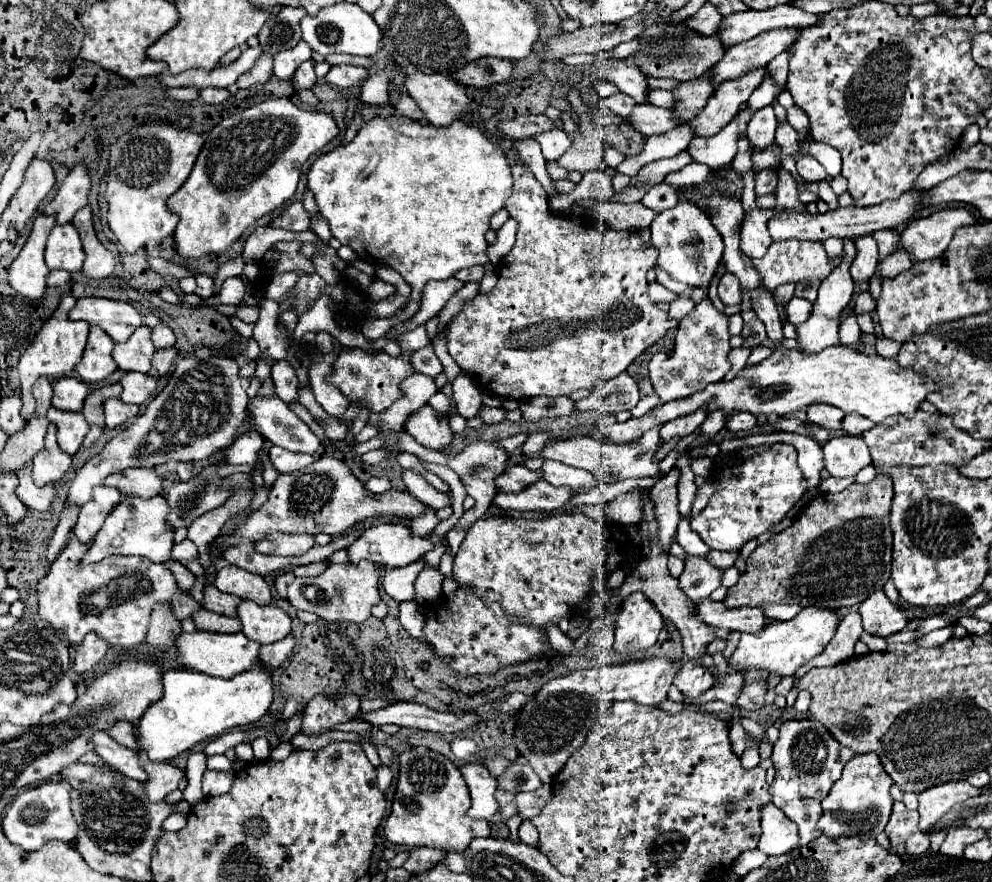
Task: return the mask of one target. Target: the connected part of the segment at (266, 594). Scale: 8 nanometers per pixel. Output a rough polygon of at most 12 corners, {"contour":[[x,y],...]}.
{"contour":[[235,565],[219,569],[215,587],[259,605],[273,603],[267,581]]}

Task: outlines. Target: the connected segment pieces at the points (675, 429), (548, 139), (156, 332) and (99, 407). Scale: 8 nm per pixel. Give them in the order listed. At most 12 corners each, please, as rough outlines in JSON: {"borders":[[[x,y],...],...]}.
{"borders":[[[697,409],[661,427],[661,441],[691,435],[705,421]],[[557,127],[537,135],[543,157],[557,161],[573,145]],[[165,323],[153,327],[157,349],[175,347],[175,333]],[[121,383],[95,389],[83,415],[91,425],[83,445],[91,447],[105,431],[103,403],[121,395]]]}

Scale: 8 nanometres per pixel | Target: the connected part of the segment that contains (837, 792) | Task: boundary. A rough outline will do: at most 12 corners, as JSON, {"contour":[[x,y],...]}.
{"contour":[[875,753],[855,755],[827,799],[819,831],[875,839],[893,779]]}

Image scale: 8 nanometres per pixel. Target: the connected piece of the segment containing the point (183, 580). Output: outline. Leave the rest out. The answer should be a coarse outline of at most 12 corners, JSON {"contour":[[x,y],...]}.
{"contour":[[165,495],[123,497],[83,563],[111,553],[169,563],[191,597],[195,575],[171,561]]}

